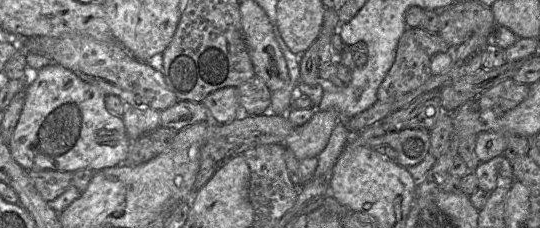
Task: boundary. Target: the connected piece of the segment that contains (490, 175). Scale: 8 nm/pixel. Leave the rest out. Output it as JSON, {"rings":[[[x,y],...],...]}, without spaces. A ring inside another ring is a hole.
{"rings":[[[503,154],[480,162],[474,173],[478,179],[478,188],[488,192],[497,187],[511,186],[515,181],[512,165]]]}

